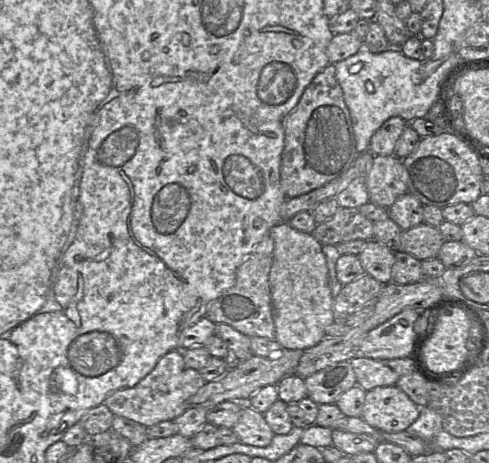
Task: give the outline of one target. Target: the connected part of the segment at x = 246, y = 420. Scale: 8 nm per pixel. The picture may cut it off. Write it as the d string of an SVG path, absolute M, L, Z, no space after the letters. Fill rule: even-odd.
M243 404L240 417L232 429L239 442L256 447L268 446L275 435L264 415L248 404Z

